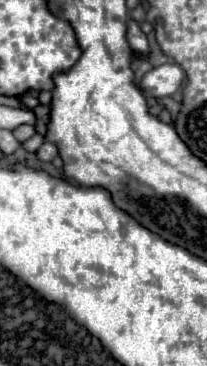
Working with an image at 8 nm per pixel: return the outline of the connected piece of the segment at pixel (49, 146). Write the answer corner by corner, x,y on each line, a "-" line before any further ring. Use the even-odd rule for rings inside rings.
44,142
44,144
40,146
40,150
38,150
38,158
44,160
44,162
54,160
56,156
58,156
58,146
56,146
54,142

